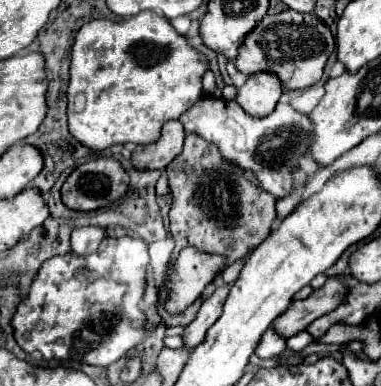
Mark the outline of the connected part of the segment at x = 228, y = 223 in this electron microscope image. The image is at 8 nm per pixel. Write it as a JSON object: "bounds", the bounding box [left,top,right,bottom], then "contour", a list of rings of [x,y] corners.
{"bounds":[167,133,277,265],"contour":[[[187,133],[183,151],[167,165],[167,175],[173,193],[173,205],[169,209],[169,221],[171,221],[169,233],[175,241],[175,249],[171,253],[169,265],[177,259],[183,247],[195,247],[199,253],[223,255],[227,259],[225,265],[231,265],[239,259],[245,259],[253,251],[253,247],[257,247],[257,243],[261,243],[261,239],[269,235],[273,221],[277,219],[273,195],[247,181],[245,171],[239,165],[227,161],[213,143],[207,143],[195,133]]]}

